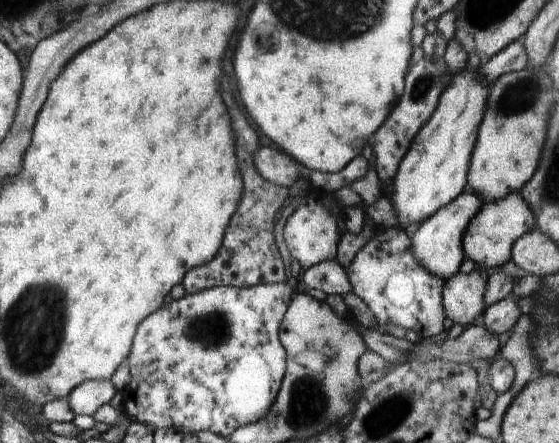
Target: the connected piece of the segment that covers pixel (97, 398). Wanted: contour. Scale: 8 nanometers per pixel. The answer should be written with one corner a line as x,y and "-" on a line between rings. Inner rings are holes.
89,380
76,387
67,397
70,410
79,419
82,416
94,416
102,405
108,404
116,395
111,381

